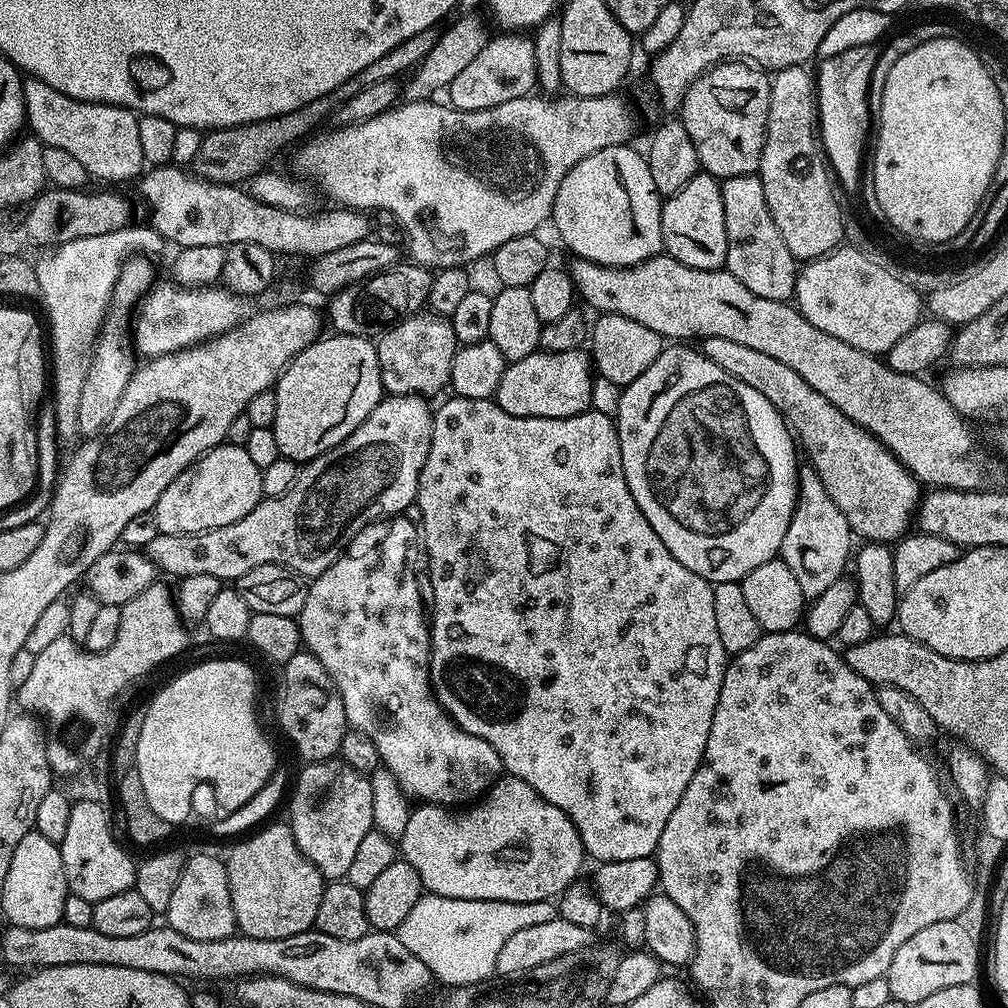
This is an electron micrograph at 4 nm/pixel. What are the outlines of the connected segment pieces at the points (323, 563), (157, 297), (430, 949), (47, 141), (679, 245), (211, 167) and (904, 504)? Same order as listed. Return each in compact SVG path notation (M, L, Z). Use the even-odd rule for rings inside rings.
M385 395L383 400L378 402L378 406L374 406L374 410L370 410L370 414L366 418L366 422L362 422L362 426L358 426L358 430L354 430L354 434L350 434L338 446L334 446L330 450L326 450L318 458L307 461L297 471L294 486L290 486L290 490L286 490L286 494L281 496L270 496L261 500L258 506L254 506L254 510L250 510L250 514L246 514L246 518L242 518L238 522L230 522L230 526L218 526L214 530L206 530L205 532L195 532L194 534L182 534L175 536L174 534L160 533L154 538L154 542L150 542L147 546L147 555L152 557L157 569L161 573L164 572L168 576L176 576L175 578L183 578L185 576L193 576L194 574L210 574L214 578L218 578L221 582L235 582L242 578L242 574L246 574L246 570L254 570L254 566L266 566L267 564L281 564L283 568L288 568L295 572L301 578L315 578L320 576L326 569L333 564L334 561L345 555L348 543L363 530L367 524L372 524L375 520L380 520L383 516L387 518L396 518L409 507L410 509L416 503L416 491L418 490L418 482L420 481L420 471L426 462L426 454L430 454L430 438L432 437L432 418L434 408L423 396L390 396Z
M169 282L169 284L153 283L152 289L144 295L138 305L138 311L134 316L134 348L144 358L165 356L171 352L180 352L183 348L193 348L196 344L202 344L205 340L214 340L217 336L226 334L243 324L249 316L253 315L249 297L240 296L223 286L209 286L207 288L188 288L184 284Z
M425 894L406 914L401 922L398 935L402 946L414 954L432 972L437 981L440 980L447 986L459 986L462 984L477 984L483 980L493 979L498 962L498 953L502 945L509 938L518 934L518 930L526 930L529 926L538 926L541 922L550 922L557 919L558 908L552 900L539 900L538 902L502 902L501 900L459 900L458 898L446 898L445 896L433 896Z
M25 79L24 83L24 118L31 135L38 137L40 143L58 150L66 150L82 166L86 166L89 177L100 180L132 180L145 171L142 158L142 145L138 135L140 116L131 108L123 108L117 104L95 104L82 102L78 98L70 98L62 94L62 90L54 90L54 86L46 86L46 82Z
M701 170L660 206L664 252L686 266L694 266L694 270L725 267L726 210L722 210L720 185L715 176Z
M436 28L422 30L422 34L414 34L414 38L406 38L394 50L382 54L382 58L370 62L366 70L354 74L342 86L338 86L330 94L322 94L322 98L314 98L314 102L306 102L306 106L298 106L298 110L290 110L290 114L278 114L274 118L266 118L262 122L250 122L242 126L230 126L229 128L211 129L201 139L198 146L198 154L194 154L190 168L195 175L215 184L243 185L256 173L265 167L264 164L271 156L276 155L282 148L303 138L309 137L314 128L318 127L323 120L327 121L336 111L336 105L350 102L354 94L366 90L366 86L374 86L374 82L386 82L403 77L411 73L417 65L421 64L429 54L438 37Z
M705 336L702 340L702 351L714 366L722 366L726 374L734 374L738 382L746 382L746 386L754 386L758 394L762 394L767 400L775 406L784 417L785 421L794 429L795 435L808 447L808 454L812 458L810 466L822 478L822 484L826 486L826 492L830 498L834 498L834 506L842 510L842 515L846 522L850 522L853 533L857 537L861 536L864 542L895 542L905 535L913 527L916 510L920 506L922 499L922 485L919 480L913 476L902 461L874 434L870 434L862 426L855 424L830 398L822 398L814 386L810 386L790 366L778 362L778 358L770 358L770 354L761 354L758 350L753 350L751 346L742 346L739 342L730 342L730 338L714 338Z

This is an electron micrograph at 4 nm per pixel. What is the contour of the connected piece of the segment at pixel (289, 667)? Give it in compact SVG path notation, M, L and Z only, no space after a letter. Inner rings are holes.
M307 650L295 652L293 656L279 669L280 685L276 688L276 716L280 719L280 728L288 735L290 743L296 747L301 761L331 760L340 751L340 743L345 732L349 731L346 710L342 706L342 698L322 662L314 658L314 654Z

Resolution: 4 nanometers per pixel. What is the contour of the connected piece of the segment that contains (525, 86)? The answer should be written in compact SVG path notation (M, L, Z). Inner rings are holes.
M524 34L494 35L482 46L482 50L471 63L459 72L446 89L446 100L451 107L463 112L486 110L490 106L502 106L513 98L529 95L537 87L534 46L531 39Z

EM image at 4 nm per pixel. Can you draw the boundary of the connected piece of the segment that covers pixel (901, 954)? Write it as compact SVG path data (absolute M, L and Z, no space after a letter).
M959 919L934 922L934 926L918 930L914 938L906 938L906 942L898 946L887 975L893 1000L902 1006L914 1006L922 1002L922 998L938 994L938 990L971 984L977 979L975 976L980 968L980 952L976 949L976 940L968 933L967 926L960 923L964 922Z

